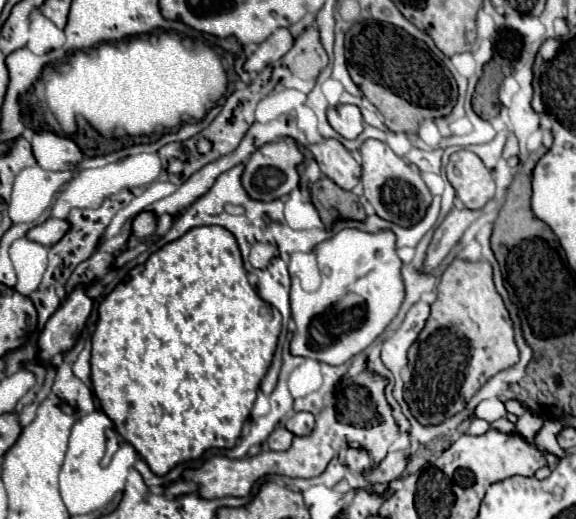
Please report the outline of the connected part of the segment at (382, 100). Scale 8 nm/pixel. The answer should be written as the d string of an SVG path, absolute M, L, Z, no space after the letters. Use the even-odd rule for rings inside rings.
M376 21L352 25L352 29L346 33L346 61L348 61L348 71L352 81L360 87L364 97L372 105L376 105L376 109L386 119L384 125L392 131L418 133L418 125L422 121L446 117L458 101L456 81L448 71L448 67L442 63L442 59L438 59L424 41L414 39L404 29L398 29L394 25L376 23Z

